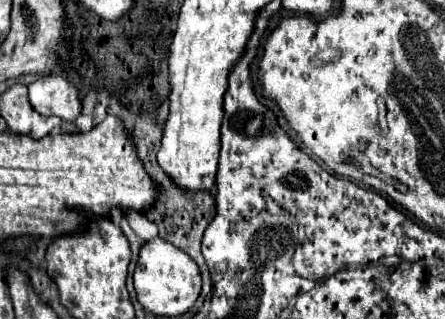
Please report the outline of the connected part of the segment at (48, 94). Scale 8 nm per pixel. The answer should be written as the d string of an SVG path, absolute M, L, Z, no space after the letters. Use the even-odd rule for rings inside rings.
M60 71L36 79L28 85L28 91L30 103L40 115L56 115L62 121L74 121L82 111L78 89Z

